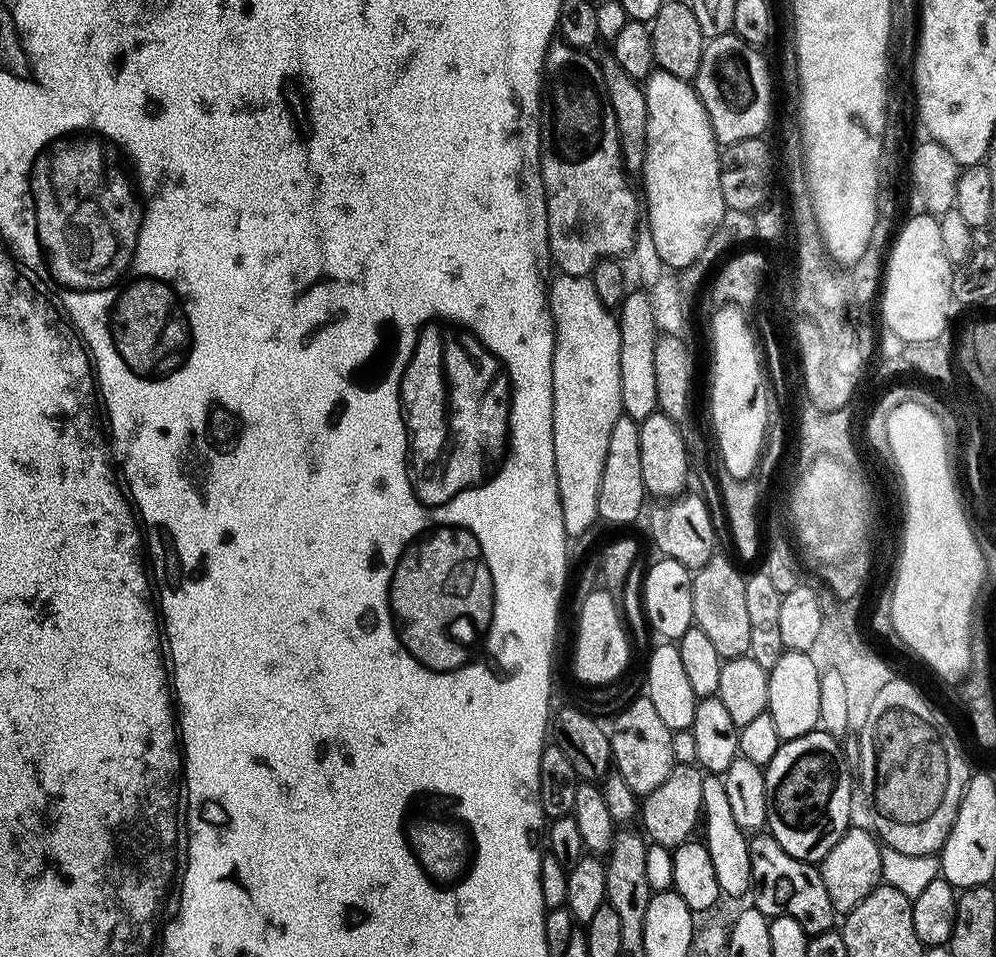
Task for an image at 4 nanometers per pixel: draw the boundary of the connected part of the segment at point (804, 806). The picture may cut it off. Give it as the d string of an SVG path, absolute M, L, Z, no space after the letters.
M823 730L808 732L793 740L783 741L774 758L764 768L766 806L768 807L767 831L778 842L780 849L799 860L809 862L823 860L850 827L848 819L852 816L854 776L853 773L852 776L848 773L848 764L840 753L840 743L841 741L829 732Z

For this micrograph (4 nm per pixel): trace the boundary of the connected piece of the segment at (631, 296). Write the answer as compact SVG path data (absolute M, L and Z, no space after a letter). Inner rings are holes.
M632 290L624 297L618 309L620 322L620 406L623 415L641 422L657 411L656 379L654 378L654 346L658 339L658 325L651 306L649 293ZM657 331L657 332L656 332Z

